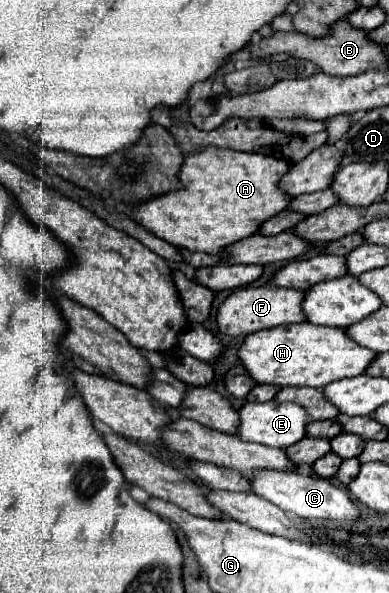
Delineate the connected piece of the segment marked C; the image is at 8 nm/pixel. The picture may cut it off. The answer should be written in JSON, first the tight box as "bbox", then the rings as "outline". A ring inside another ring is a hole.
{"bbox":[250,470,362,524],"outline":[[[256,470],[250,474],[250,484],[256,496],[266,498],[284,512],[292,512],[304,520],[332,520],[332,522],[352,524],[362,516],[362,510],[350,498],[348,490],[330,484],[326,478],[316,478],[312,474],[302,474],[302,472],[286,474],[276,470]]]}

